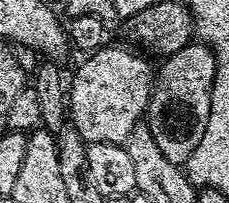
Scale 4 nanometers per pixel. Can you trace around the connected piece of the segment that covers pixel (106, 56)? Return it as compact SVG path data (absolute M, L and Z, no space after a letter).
M107 43L97 52L89 53L86 60L74 72L74 81L68 84L68 120L72 127L82 135L87 144L108 142L125 145L128 134L145 117L146 107L150 105L150 92L154 89L155 69L145 60L141 51L125 48L122 44Z

